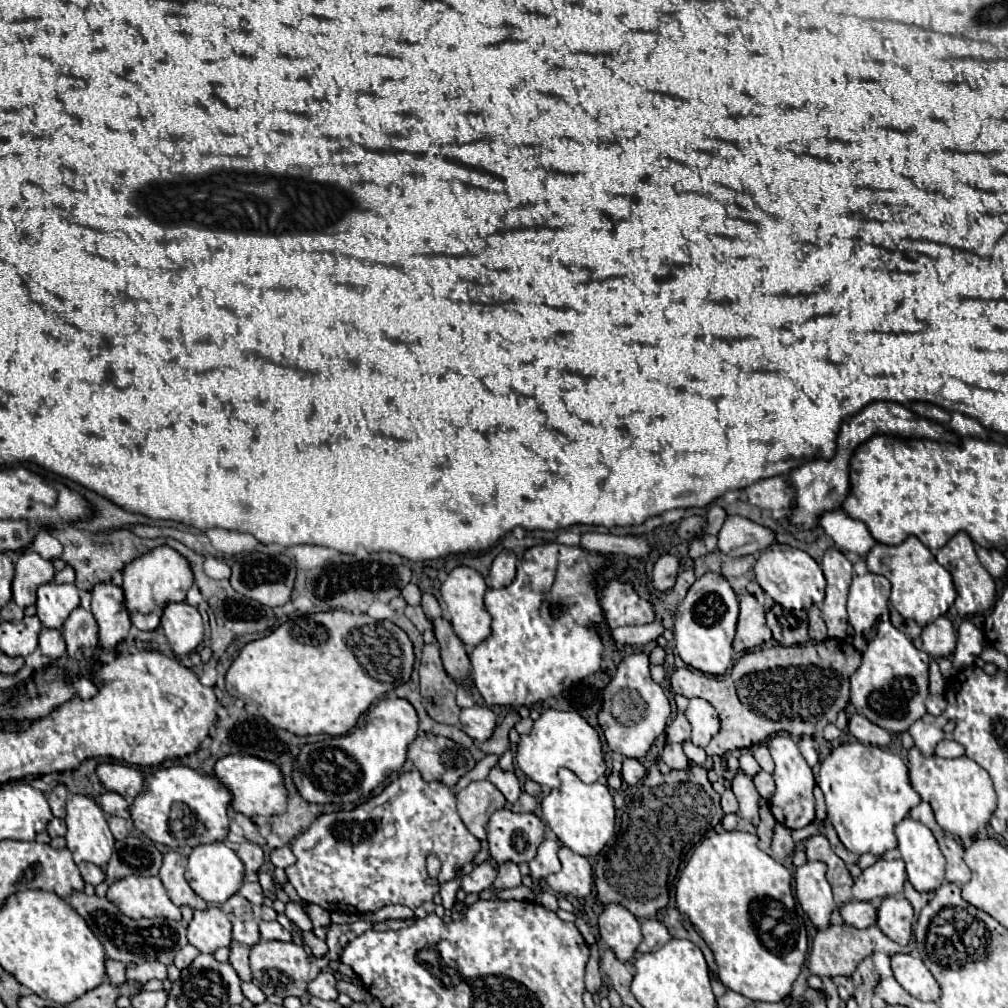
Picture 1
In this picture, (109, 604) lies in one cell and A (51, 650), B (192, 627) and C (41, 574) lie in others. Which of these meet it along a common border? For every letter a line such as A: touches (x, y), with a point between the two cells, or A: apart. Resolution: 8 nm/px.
A: apart
B: apart
C: apart

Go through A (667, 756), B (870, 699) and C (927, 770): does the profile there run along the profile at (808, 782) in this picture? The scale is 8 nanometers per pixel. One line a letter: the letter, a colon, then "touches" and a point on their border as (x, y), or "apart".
A: apart
B: apart
C: apart

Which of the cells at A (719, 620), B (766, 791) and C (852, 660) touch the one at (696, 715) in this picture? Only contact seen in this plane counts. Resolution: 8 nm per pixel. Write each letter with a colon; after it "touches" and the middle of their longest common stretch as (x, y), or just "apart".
A: apart
B: apart
C: touches (716, 713)

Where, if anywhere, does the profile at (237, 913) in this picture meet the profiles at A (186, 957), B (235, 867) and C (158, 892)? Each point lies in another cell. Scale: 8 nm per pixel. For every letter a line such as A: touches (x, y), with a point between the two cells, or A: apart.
A: apart
B: touches (228, 898)
C: apart

